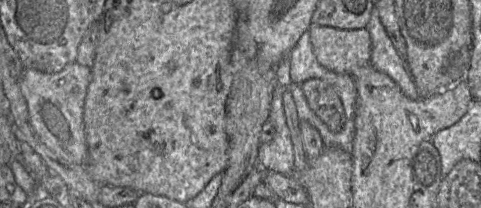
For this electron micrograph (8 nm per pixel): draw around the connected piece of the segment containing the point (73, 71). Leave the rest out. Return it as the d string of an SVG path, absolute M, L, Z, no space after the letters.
M73 62L58 73L26 68L20 83L21 92L27 102L30 123L39 139L58 157L82 165L86 164L88 158L83 114L90 81L91 68Z

